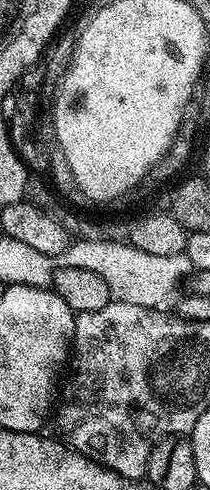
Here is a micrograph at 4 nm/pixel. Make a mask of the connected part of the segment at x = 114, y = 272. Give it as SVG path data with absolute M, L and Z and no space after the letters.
M76 238L58 255L59 261L70 268L83 268L85 272L98 272L106 280L113 299L126 304L138 304L142 308L163 310L172 297L177 297L176 288L180 278L193 273L190 260L183 253L178 256L153 256L134 248L131 242L110 240L86 240Z

